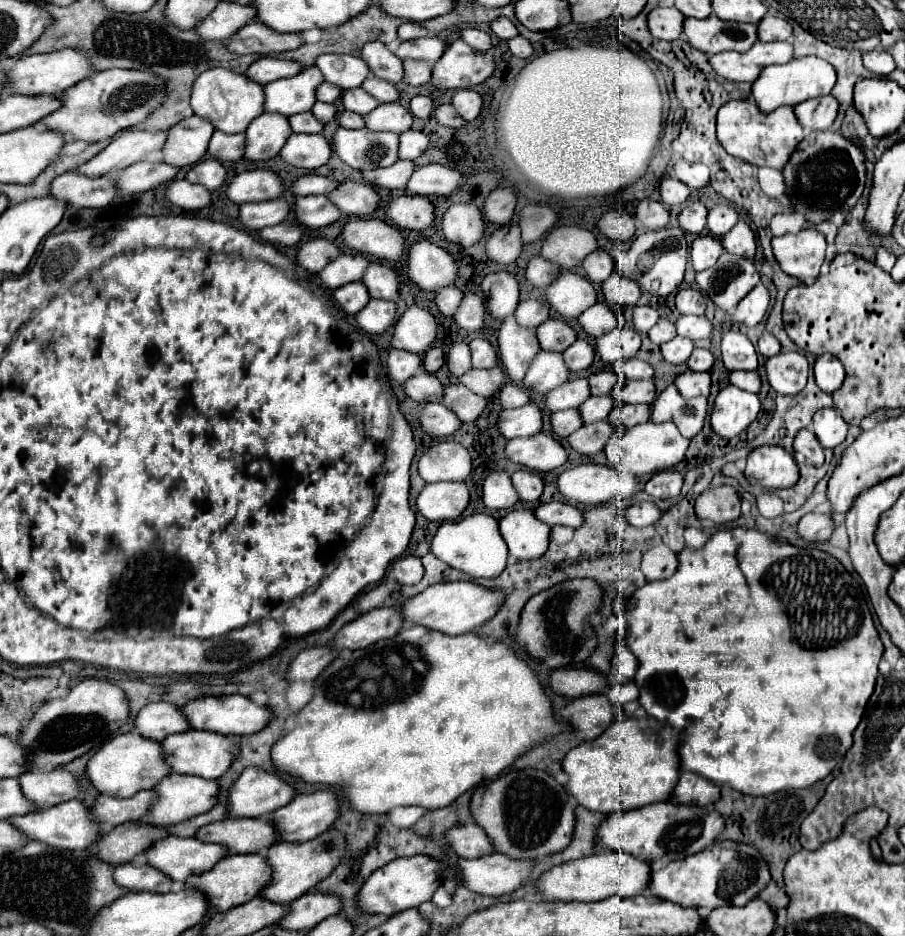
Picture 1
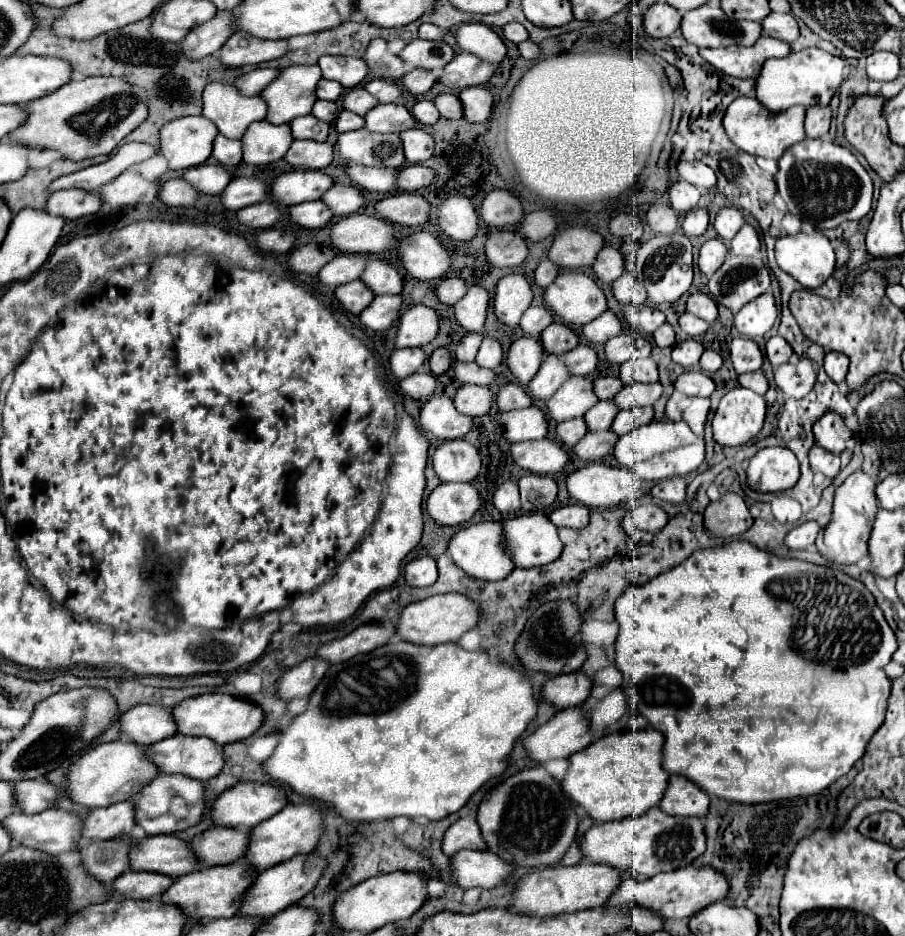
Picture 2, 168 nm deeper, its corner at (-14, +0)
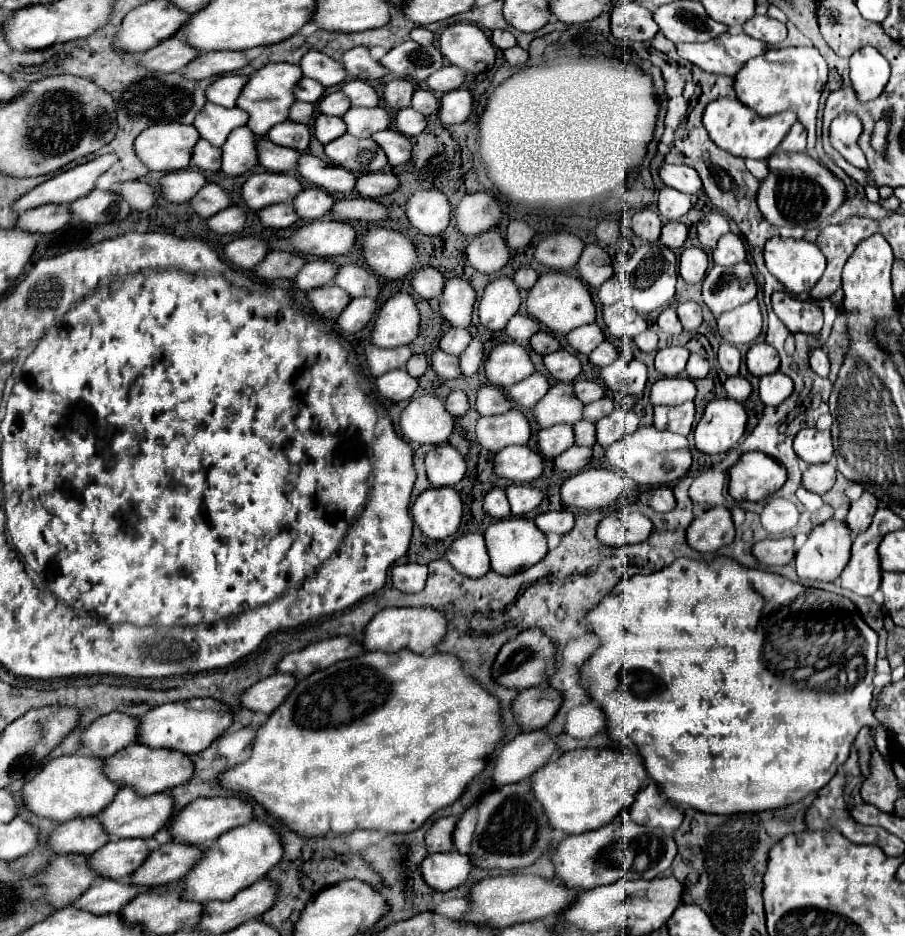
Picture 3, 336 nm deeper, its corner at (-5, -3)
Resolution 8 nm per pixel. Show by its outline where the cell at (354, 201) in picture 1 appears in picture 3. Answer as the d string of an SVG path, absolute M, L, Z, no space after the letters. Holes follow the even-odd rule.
M306 188L294 198L292 204L294 204L296 214L302 220L310 222L310 220L318 220L320 216L328 214L332 204L336 204L336 200L322 188Z

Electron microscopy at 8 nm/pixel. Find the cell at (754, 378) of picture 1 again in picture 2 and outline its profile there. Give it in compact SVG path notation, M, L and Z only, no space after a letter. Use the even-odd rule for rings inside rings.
M761 371L739 375L739 383L741 383L741 387L747 387L747 389L751 389L751 391L759 393L759 395L765 395L765 393L767 393L767 389L769 389L767 379L765 379L765 375L763 375Z

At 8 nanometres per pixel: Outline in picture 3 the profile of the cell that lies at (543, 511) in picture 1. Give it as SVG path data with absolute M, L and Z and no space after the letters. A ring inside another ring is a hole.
M562 510L562 512L544 512L540 516L536 516L536 526L544 532L544 534L566 534L570 532L570 528L574 528L574 514L570 510Z

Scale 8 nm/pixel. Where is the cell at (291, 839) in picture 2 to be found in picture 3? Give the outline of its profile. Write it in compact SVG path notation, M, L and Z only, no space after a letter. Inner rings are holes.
M252 820L210 842L202 860L184 878L184 896L196 902L230 900L248 884L262 880L268 874L268 870L274 868L274 864L278 864L278 860L282 860L280 834L268 822Z

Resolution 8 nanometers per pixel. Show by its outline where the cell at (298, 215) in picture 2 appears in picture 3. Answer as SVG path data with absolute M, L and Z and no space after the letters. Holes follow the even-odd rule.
M274 204L274 206L262 208L258 212L258 218L268 228L290 228L296 222L300 222L298 216L294 216L292 204Z

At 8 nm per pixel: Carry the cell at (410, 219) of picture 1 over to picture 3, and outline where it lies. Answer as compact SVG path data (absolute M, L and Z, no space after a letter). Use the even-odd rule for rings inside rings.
M348 198L338 200L332 208L332 214L342 220L366 220L366 222L378 222L390 218L390 208L372 200L372 198Z

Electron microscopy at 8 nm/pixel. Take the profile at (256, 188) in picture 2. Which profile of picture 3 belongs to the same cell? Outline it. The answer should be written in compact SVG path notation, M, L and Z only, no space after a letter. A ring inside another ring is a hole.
M206 184L192 200L190 206L202 216L202 218L210 218L214 214L218 214L222 208L228 208L232 204L230 194L218 186L218 184Z

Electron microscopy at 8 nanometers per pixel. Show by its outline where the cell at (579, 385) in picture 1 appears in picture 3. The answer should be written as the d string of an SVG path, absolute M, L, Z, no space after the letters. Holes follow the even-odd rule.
M556 382L548 394L534 406L534 418L540 428L554 424L574 424L582 420L584 404L574 396L570 382Z

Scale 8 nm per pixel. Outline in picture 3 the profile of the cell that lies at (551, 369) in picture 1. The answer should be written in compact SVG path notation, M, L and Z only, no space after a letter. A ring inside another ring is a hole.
M534 372L530 374L528 378L524 378L522 382L506 388L506 394L518 404L518 406L524 406L524 408L534 408L534 404L548 392L550 388L550 382L544 374L540 372Z

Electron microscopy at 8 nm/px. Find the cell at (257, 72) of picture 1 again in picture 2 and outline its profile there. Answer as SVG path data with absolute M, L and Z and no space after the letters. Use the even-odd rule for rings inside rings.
M253 69L249 73L243 73L239 79L235 79L235 87L239 93L251 97L251 95L259 95L267 83L273 81L273 77L277 77L279 69Z

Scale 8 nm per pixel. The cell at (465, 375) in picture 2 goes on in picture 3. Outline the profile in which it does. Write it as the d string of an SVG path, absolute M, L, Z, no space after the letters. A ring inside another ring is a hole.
M440 348L434 350L434 354L430 358L430 364L432 364L434 372L444 380L454 380L454 378L462 376L462 372L458 368L458 356L444 354Z

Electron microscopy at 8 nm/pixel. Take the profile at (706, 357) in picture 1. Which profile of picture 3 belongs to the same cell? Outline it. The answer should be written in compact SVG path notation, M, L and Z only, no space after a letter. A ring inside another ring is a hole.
M690 354L690 360L686 364L686 372L692 380L696 378L706 378L708 374L708 360L702 358L700 354Z

